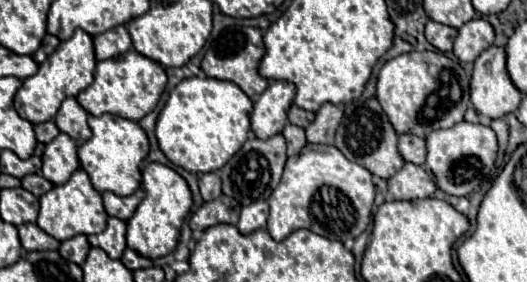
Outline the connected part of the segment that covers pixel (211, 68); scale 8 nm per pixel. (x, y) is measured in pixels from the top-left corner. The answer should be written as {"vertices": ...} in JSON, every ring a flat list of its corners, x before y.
{"vertices":[[252,26,224,28,218,34,218,38,212,42,212,46,208,48,208,52,202,60,202,70,210,78,230,80,230,82,238,84,244,90,246,96,256,100,268,88,268,80,258,74,258,64,260,64,264,52,266,52,266,48,264,48,264,42,262,42,262,32,258,28,252,28]]}

